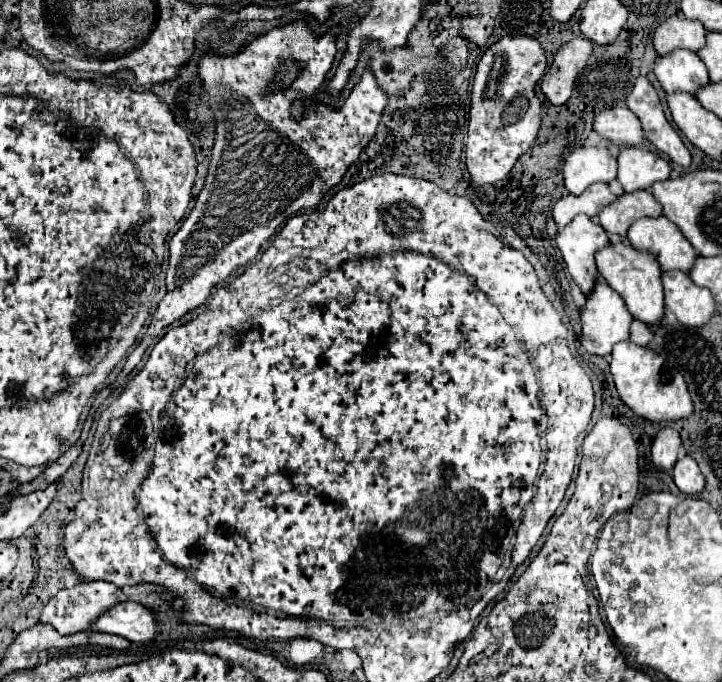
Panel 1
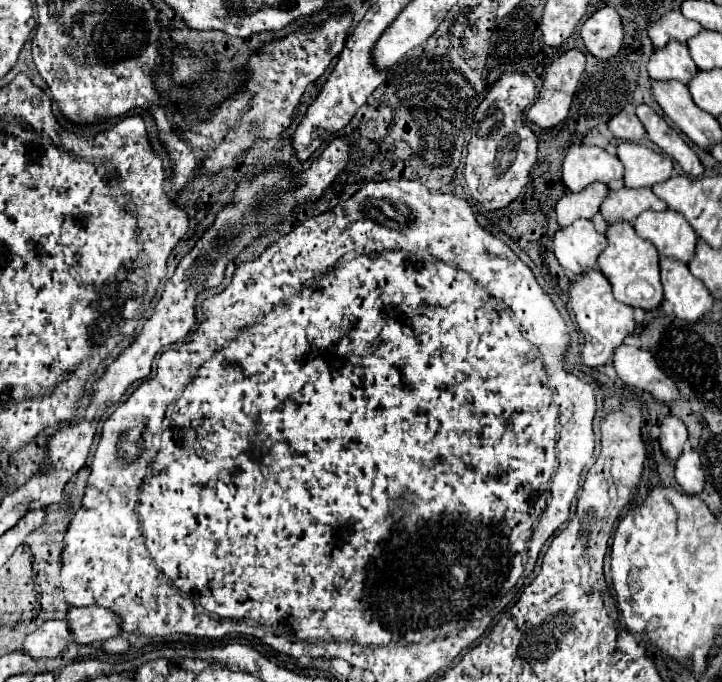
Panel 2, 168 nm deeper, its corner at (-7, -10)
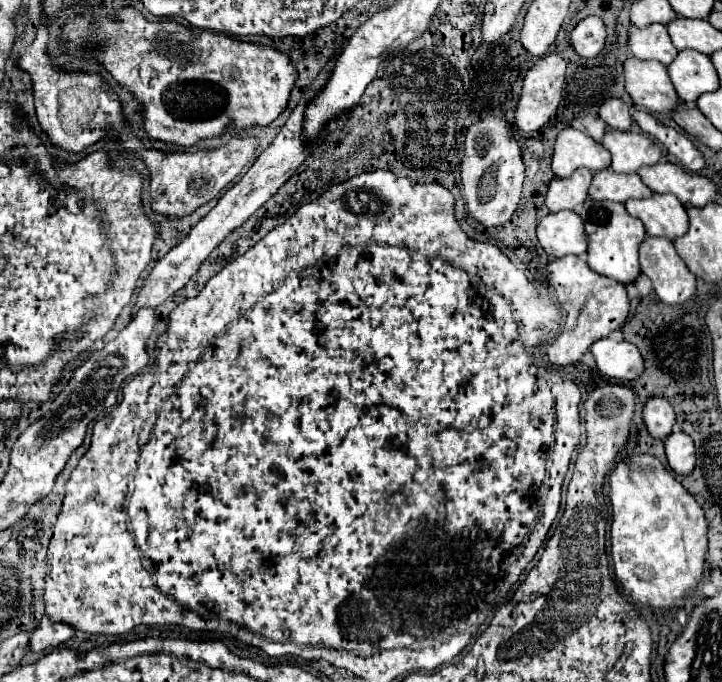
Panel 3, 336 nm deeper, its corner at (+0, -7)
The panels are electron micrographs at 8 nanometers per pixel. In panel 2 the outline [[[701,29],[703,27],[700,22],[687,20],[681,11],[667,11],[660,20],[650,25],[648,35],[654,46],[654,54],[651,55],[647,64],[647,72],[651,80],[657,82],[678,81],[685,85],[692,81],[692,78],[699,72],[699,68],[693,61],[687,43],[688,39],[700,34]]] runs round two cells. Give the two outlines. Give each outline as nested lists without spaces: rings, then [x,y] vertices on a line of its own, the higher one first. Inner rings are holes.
[[[667,11],[660,20],[650,25],[648,35],[654,49],[663,49],[672,40],[687,44],[688,39],[700,34],[701,29],[700,22],[687,20],[681,11]]]
[[[672,40],[663,49],[654,49],[647,64],[651,80],[657,82],[678,81],[688,85],[699,72],[687,44]]]

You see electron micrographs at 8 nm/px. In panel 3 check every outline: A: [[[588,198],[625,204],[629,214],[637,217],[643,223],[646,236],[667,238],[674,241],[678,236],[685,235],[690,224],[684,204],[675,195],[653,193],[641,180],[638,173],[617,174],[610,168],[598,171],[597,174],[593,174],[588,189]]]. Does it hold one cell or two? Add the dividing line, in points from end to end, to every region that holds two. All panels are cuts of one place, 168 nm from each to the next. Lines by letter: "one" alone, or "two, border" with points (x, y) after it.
A: two, border (653, 194), (644, 198), (630, 198), (624, 203)

